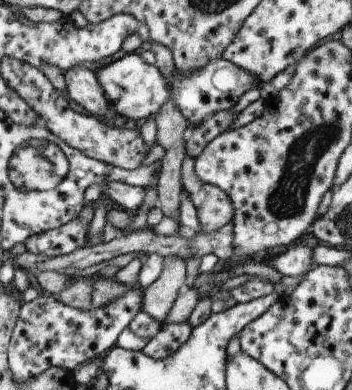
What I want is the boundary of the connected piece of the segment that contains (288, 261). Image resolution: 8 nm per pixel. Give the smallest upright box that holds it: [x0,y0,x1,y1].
[265,245,313,277]

